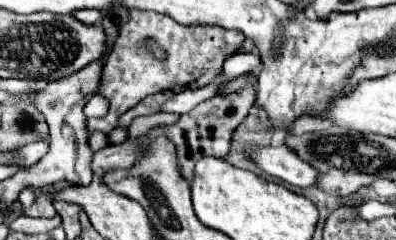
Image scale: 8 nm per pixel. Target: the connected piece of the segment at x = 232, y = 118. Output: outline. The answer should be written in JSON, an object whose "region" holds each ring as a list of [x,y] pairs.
{"region":[[[252,84],[244,86],[242,90],[228,94],[228,96],[214,96],[202,104],[198,104],[194,110],[186,112],[180,116],[180,120],[172,126],[166,126],[168,138],[176,144],[178,158],[180,158],[180,170],[184,178],[192,180],[194,174],[194,164],[200,160],[200,156],[216,156],[224,158],[230,148],[230,136],[232,130],[248,116],[250,106],[256,100],[256,90]]]}

